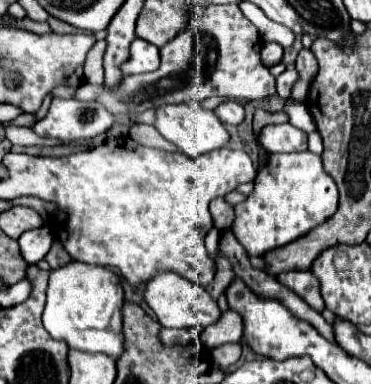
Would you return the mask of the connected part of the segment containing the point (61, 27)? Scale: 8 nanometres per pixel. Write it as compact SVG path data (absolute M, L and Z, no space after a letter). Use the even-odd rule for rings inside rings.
M49 17L49 19L47 19L47 25L51 27L53 33L83 33L81 29L73 27L73 25L69 25L69 23L61 21L61 19L55 19L55 17Z

